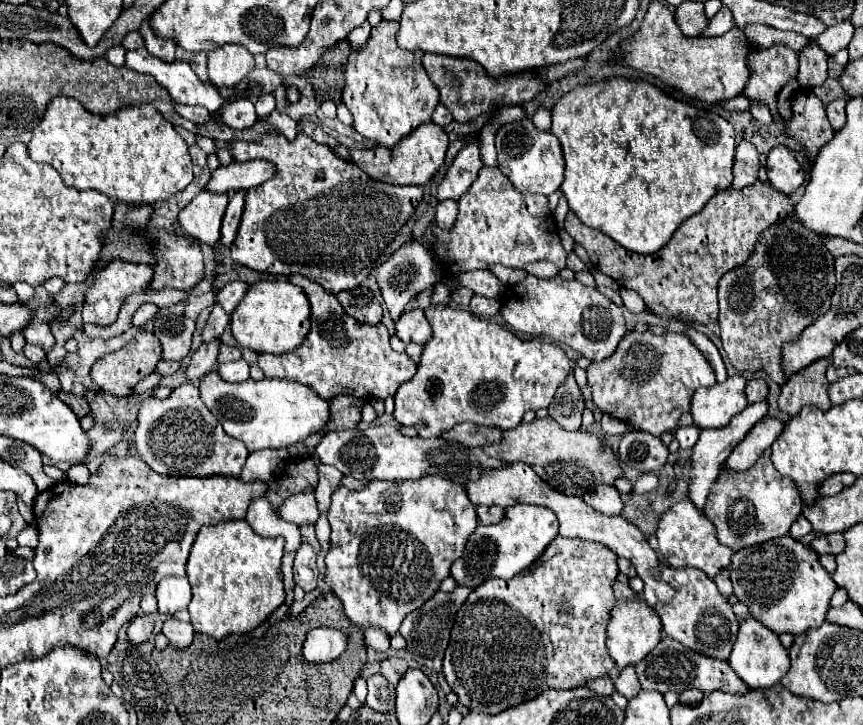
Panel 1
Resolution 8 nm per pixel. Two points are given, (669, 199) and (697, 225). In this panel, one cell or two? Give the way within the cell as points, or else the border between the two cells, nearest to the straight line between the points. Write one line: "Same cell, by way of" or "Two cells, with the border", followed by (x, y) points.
Two cells, with the border (596, 229), (632, 252), (655, 254), (672, 239), (674, 232), (688, 218), (701, 212), (718, 192), (731, 187)

